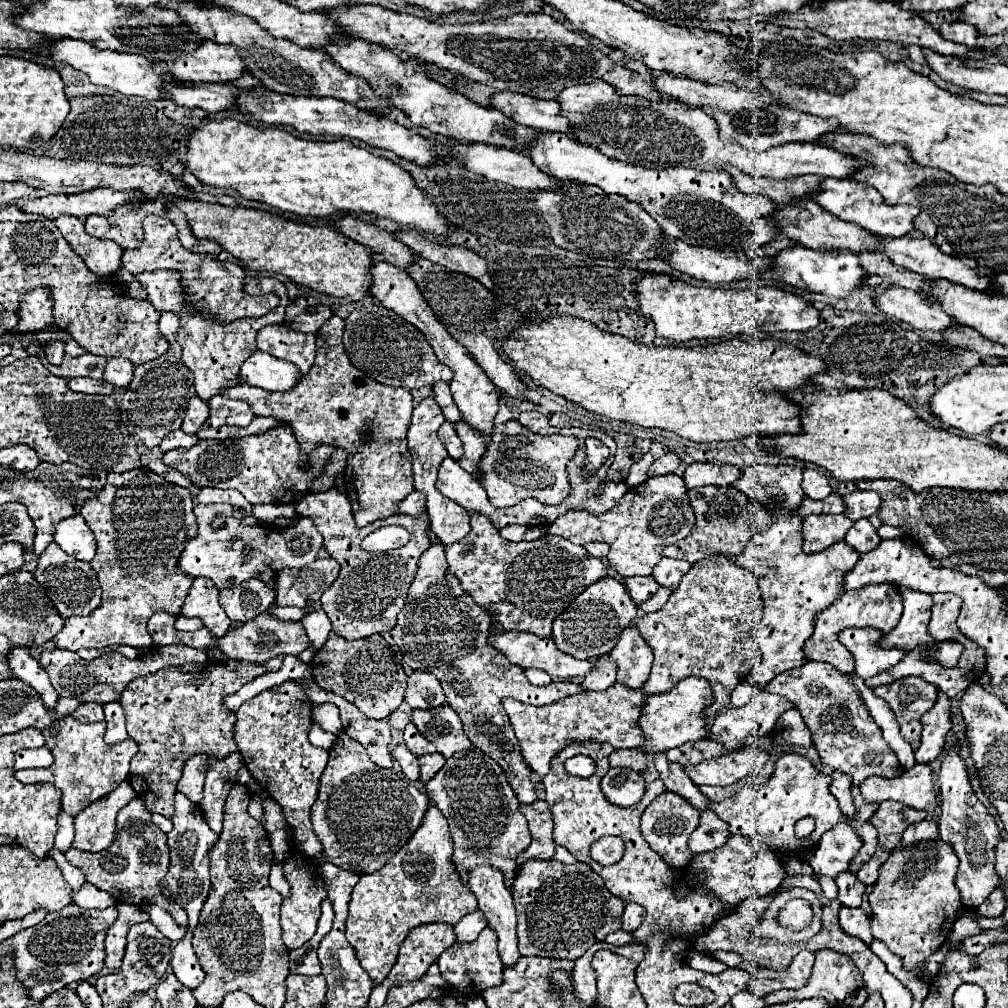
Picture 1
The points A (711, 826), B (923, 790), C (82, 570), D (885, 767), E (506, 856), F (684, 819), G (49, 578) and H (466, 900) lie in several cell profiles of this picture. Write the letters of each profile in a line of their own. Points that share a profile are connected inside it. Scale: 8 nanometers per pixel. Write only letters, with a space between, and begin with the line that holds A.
A
B
C G
D
E
F
H

